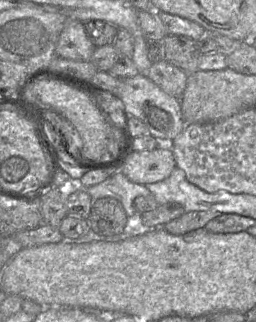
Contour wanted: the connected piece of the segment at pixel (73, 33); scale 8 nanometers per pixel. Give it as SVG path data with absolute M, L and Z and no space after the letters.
M67 19L56 44L56 56L76 61L90 61L95 50L88 38L84 23Z

